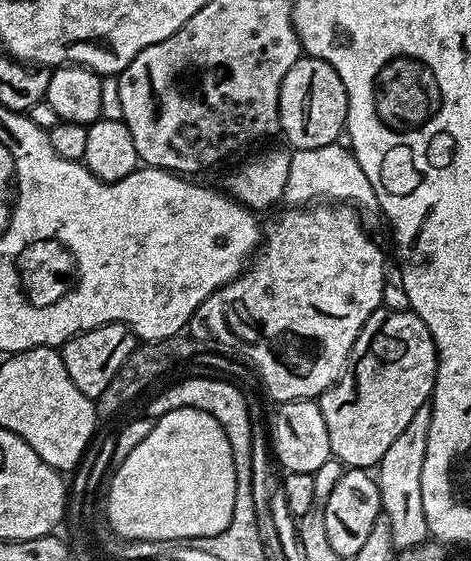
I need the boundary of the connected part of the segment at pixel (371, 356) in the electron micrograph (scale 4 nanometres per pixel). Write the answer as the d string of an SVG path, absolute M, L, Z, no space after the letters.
M386 310L371 312L367 324L359 332L355 344L345 361L345 369L337 378L337 383L322 392L319 405L323 412L323 424L327 424L329 452L338 458L345 468L373 468L381 461L383 452L407 428L407 423L415 417L415 412L423 408L433 397L437 383L437 345L427 332L427 324L419 320L412 310Z

